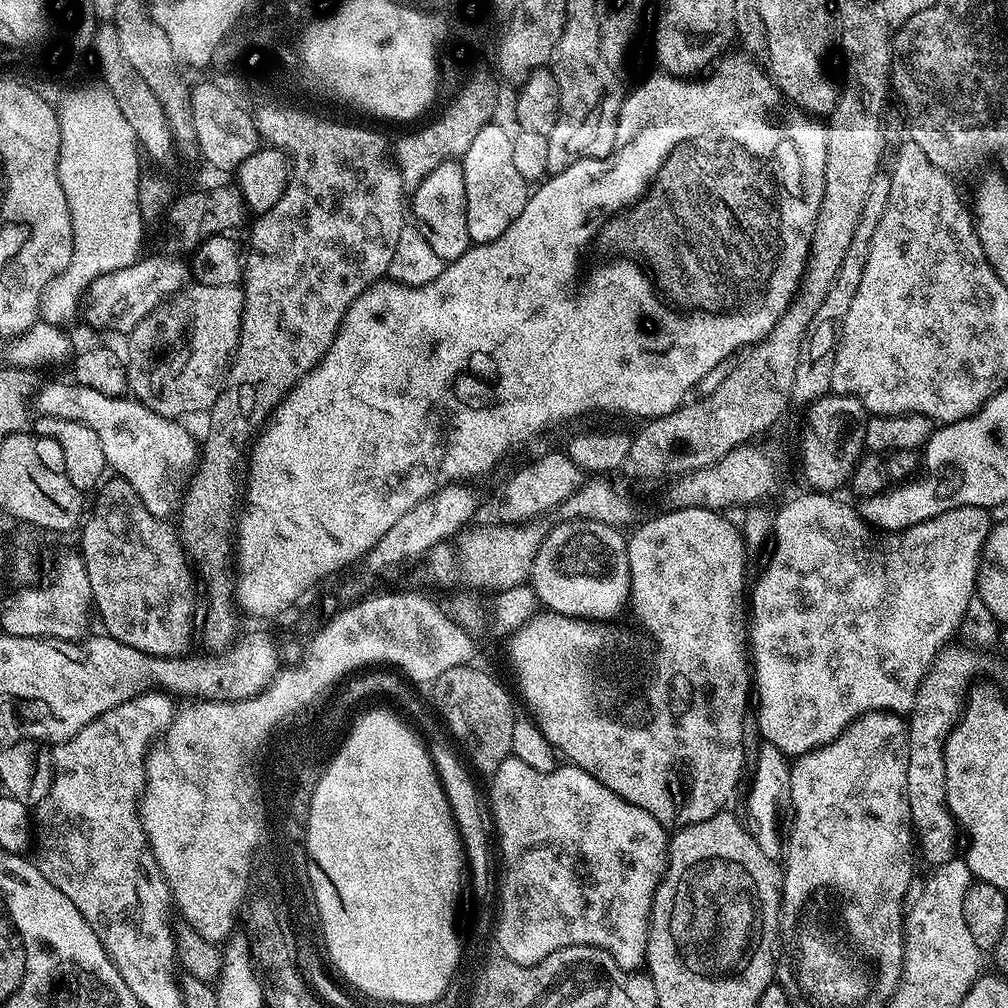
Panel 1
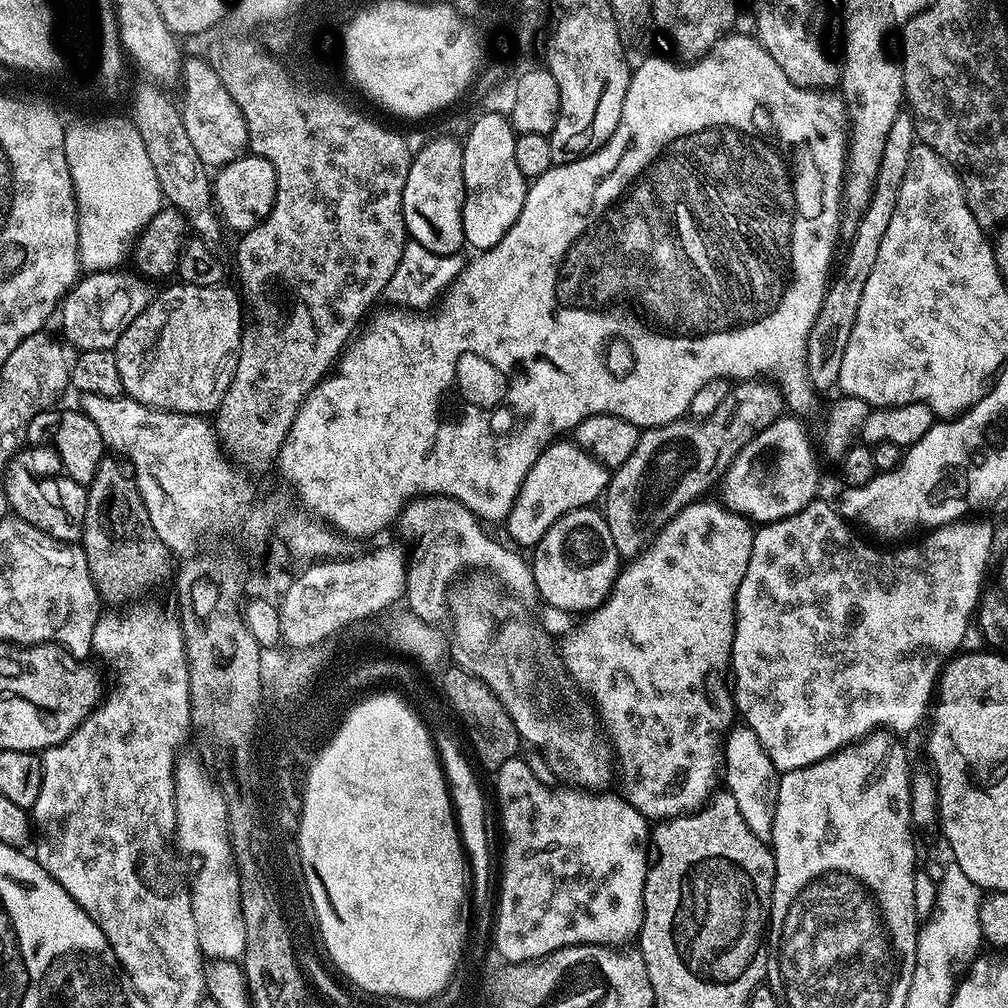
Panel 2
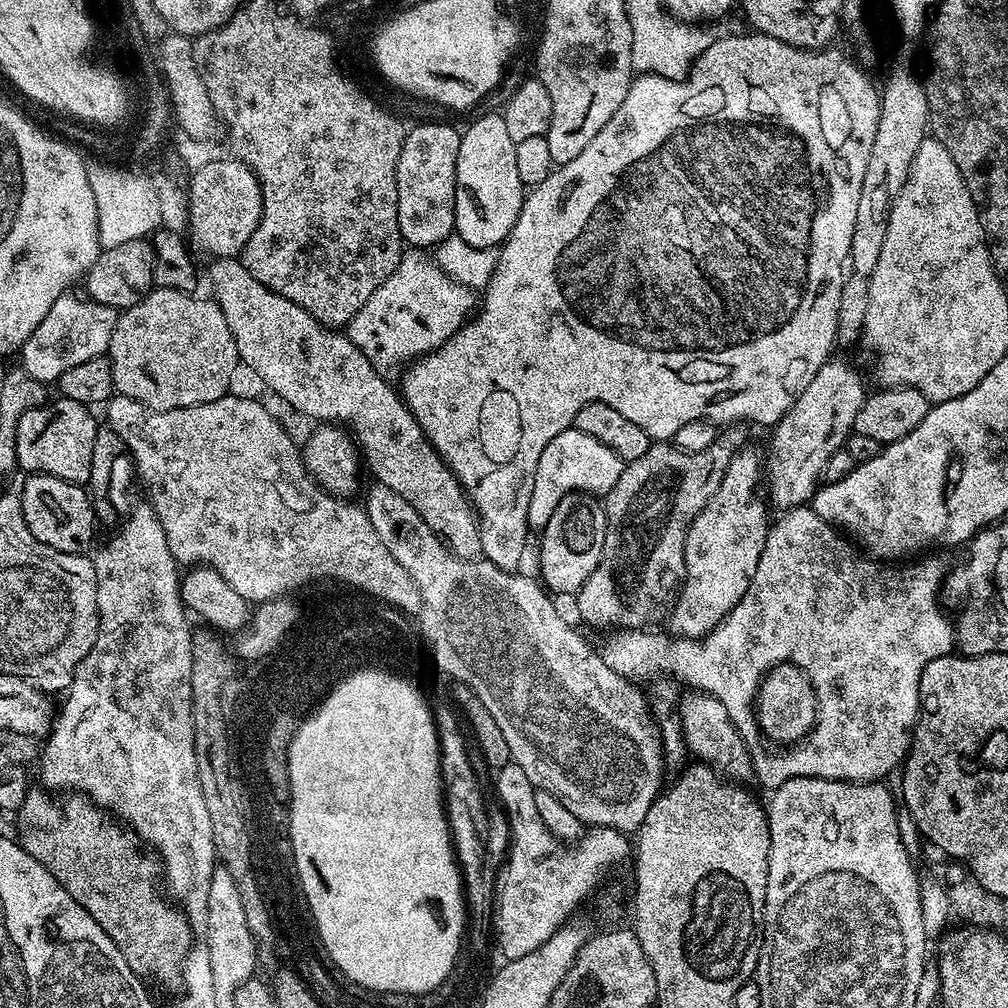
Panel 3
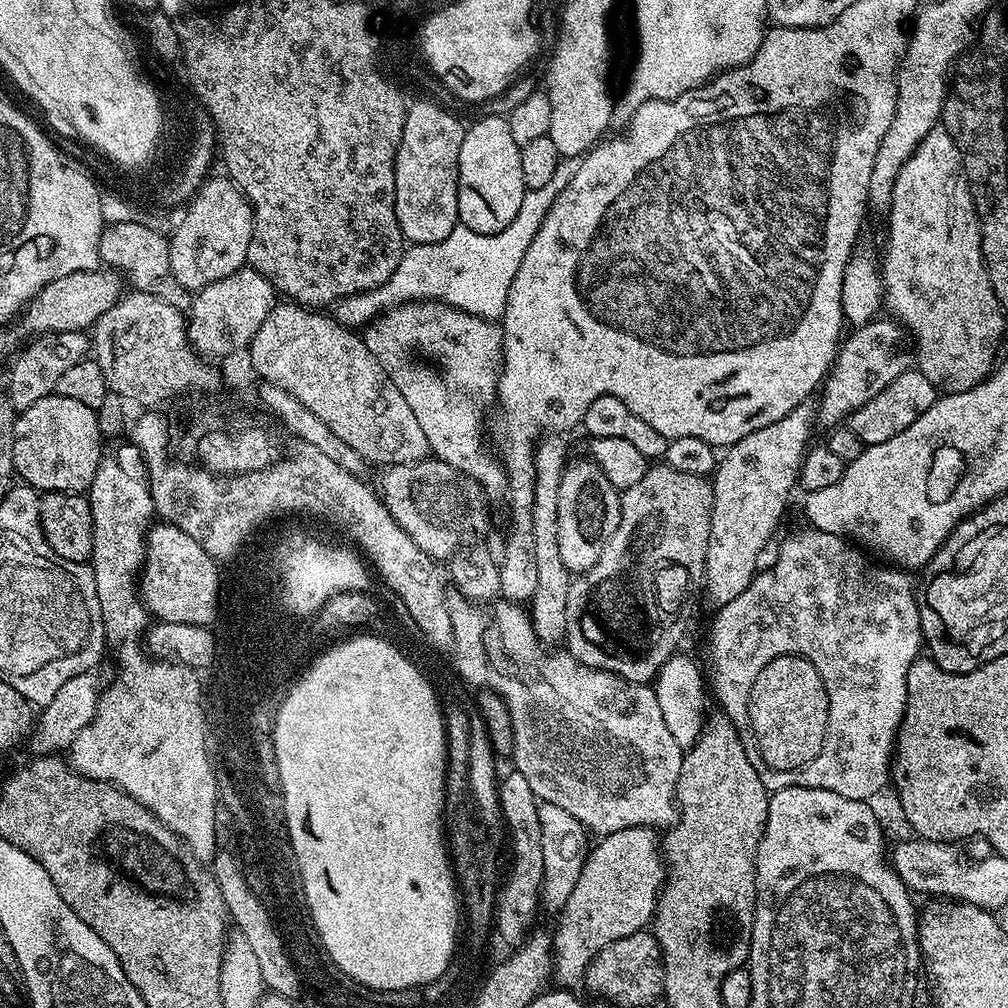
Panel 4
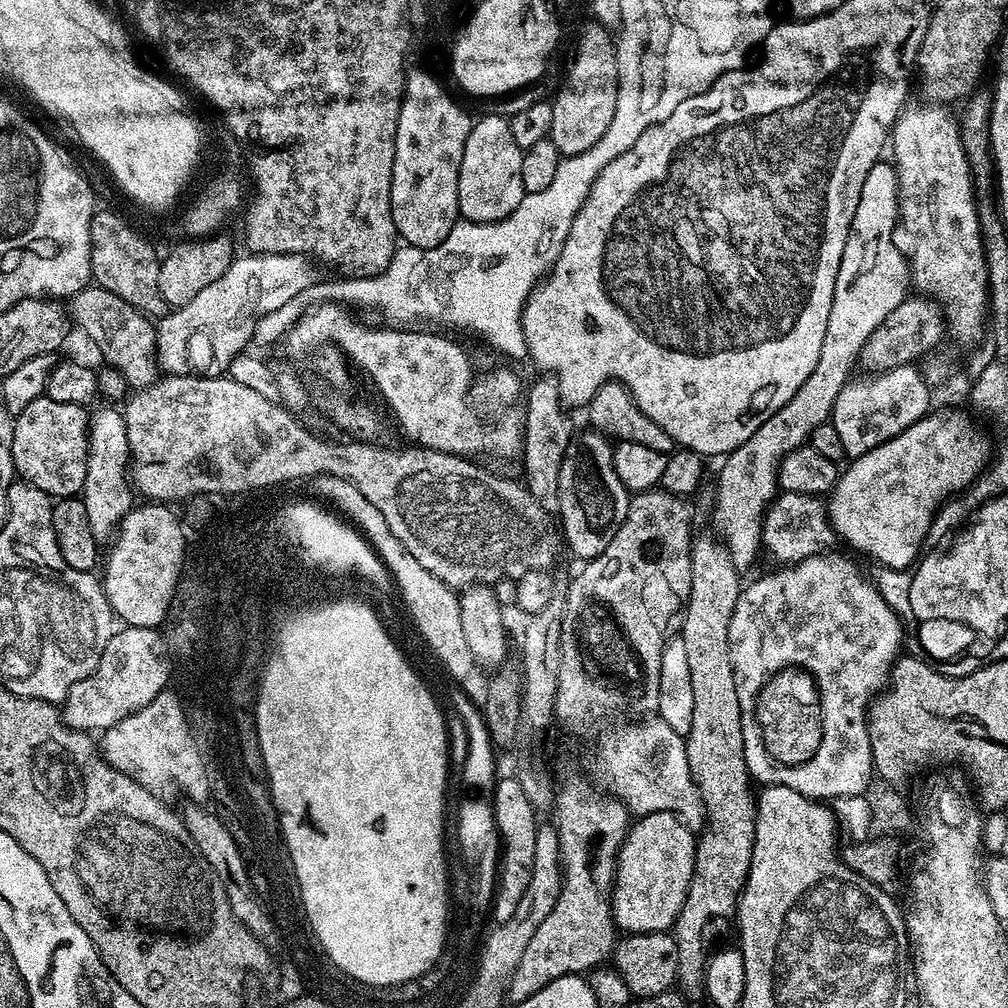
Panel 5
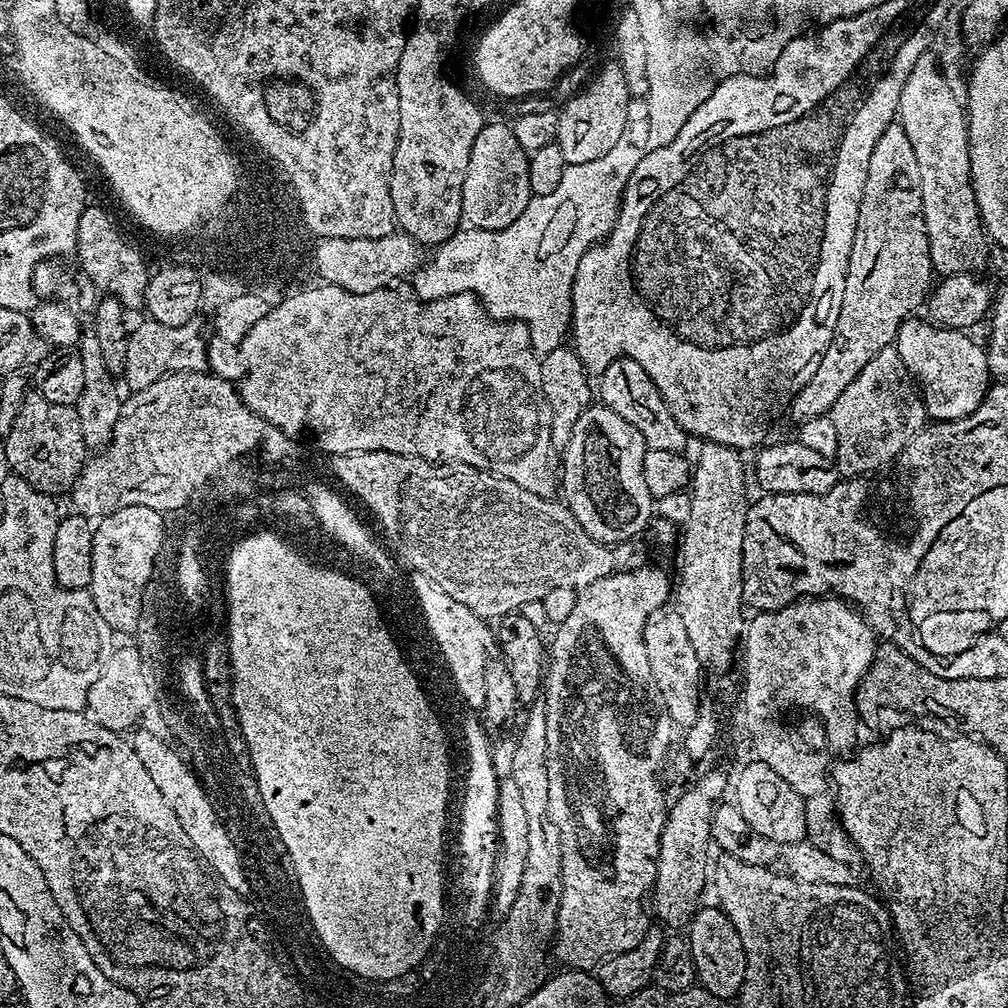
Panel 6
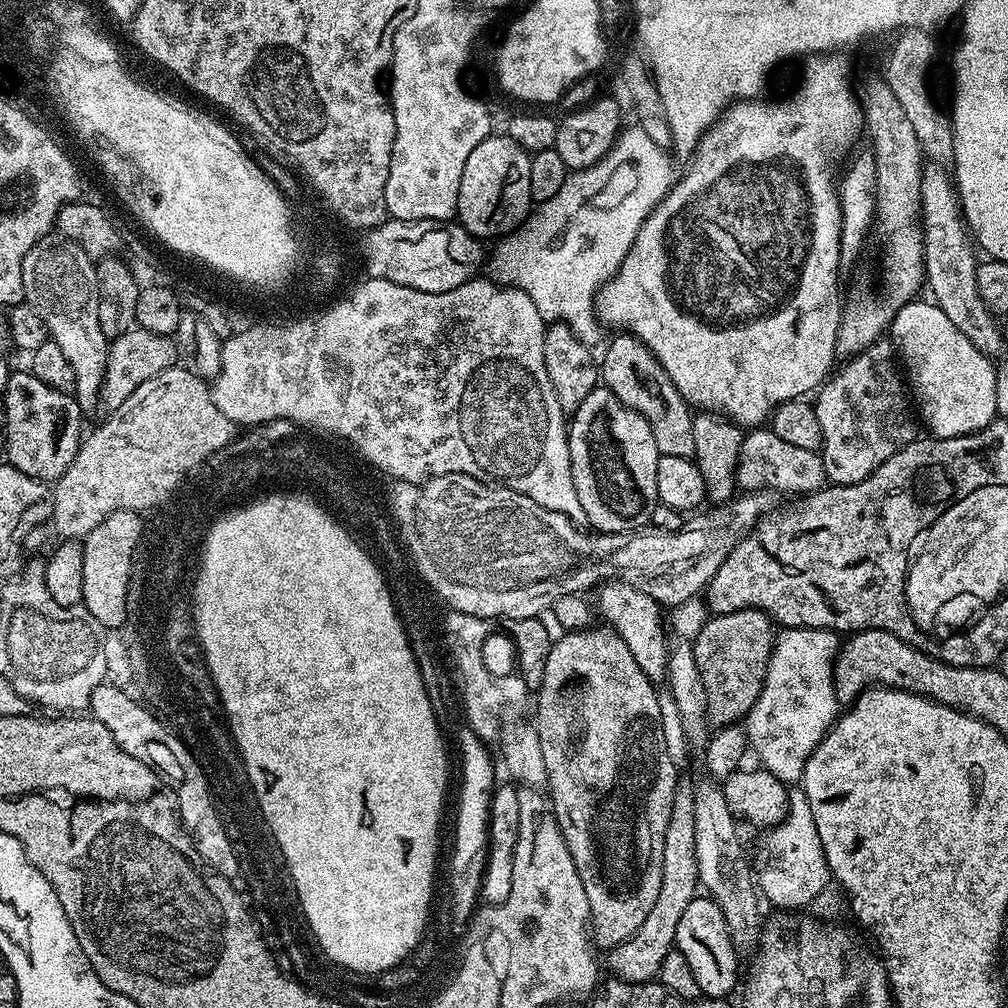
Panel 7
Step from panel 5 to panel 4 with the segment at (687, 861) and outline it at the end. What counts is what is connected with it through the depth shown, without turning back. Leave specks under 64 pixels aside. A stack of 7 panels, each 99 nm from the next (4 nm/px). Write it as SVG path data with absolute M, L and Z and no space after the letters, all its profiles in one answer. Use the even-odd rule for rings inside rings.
M655 827L614 830L597 840L591 845L566 906L555 917L556 932L551 933L554 980L564 990L575 989L575 984L583 981L584 969L610 942L645 931L651 925L666 879L666 861Z

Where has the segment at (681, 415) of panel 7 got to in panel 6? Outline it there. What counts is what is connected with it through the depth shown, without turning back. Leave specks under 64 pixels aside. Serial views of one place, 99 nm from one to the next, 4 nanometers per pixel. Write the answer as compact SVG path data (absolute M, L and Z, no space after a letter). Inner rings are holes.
M621 356L618 360L611 360L599 373L600 388L598 384L598 400L614 414L626 418L630 426L634 426L642 434L645 445L654 450L670 450L683 453L684 447L690 443L687 432L674 422L674 416L670 414L664 399L654 386L652 379L638 362L634 362L628 356Z

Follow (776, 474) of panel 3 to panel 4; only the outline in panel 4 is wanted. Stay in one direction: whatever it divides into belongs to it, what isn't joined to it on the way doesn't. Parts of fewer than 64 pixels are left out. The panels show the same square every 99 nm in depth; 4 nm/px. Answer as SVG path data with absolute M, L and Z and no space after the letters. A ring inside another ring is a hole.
M873 318L868 324L853 327L852 333L849 336L847 333L846 339L839 345L828 375L822 381L820 408L818 404L819 423L821 420L827 426L836 426L847 421L852 413L870 402L874 394L882 394L882 390L886 390L894 378L909 371L910 340L905 329L891 318L880 319Z

